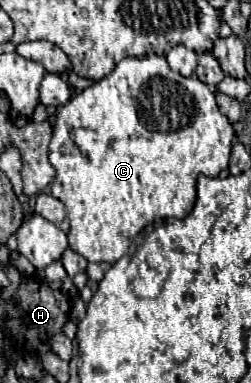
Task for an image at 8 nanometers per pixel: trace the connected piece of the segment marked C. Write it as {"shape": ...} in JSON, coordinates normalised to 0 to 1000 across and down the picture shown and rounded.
{"shape":[[[602,141],[570,157],[554,157],[554,151],[482,157],[434,198],[418,198],[410,209],[378,214],[371,225],[339,230],[291,261],[275,261],[259,277],[243,277],[235,292],[227,292],[219,329],[211,329],[211,360],[203,360],[203,376],[195,376],[195,418],[203,418],[211,439],[227,444],[227,454],[219,454],[219,470],[203,475],[203,507],[219,517],[235,517],[267,543],[267,564],[275,564],[275,580],[283,580],[283,601],[267,611],[283,653],[307,653],[355,684],[434,684],[434,689],[450,689],[506,658],[530,621],[610,574],[633,574],[633,569],[713,569],[721,574],[721,569],[737,569],[761,554],[777,517],[785,517],[785,501],[777,501],[785,460],[793,454],[873,460],[873,449],[904,439],[904,423],[912,423],[904,402],[920,397],[928,360],[936,360],[936,339],[928,339],[920,319],[873,292],[841,230],[825,219],[809,219],[785,198],[737,204],[737,198],[673,183],[657,146],[625,146],[625,141]]]}

